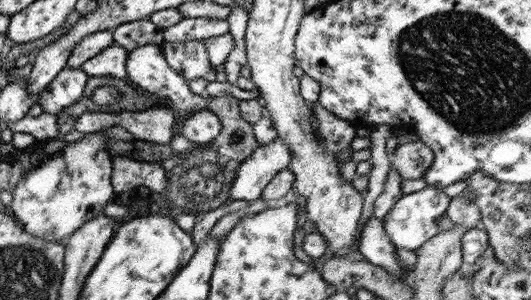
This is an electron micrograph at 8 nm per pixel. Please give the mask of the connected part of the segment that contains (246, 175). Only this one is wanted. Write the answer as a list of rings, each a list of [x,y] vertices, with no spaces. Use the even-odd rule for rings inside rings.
[[[279,136],[272,144],[256,147],[250,158],[246,158],[237,168],[229,188],[230,201],[260,198],[266,184],[278,171],[289,168],[290,162],[291,150]]]

